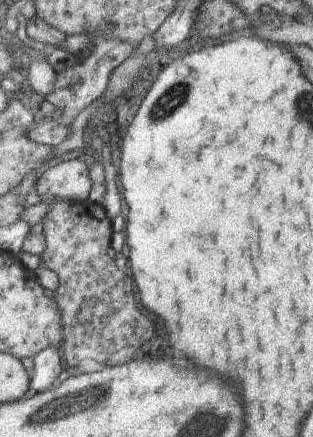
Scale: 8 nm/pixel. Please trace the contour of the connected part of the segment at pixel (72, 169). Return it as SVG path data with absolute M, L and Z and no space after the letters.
M77 158L49 168L38 180L36 192L41 199L67 198L88 201L92 189L89 160Z

